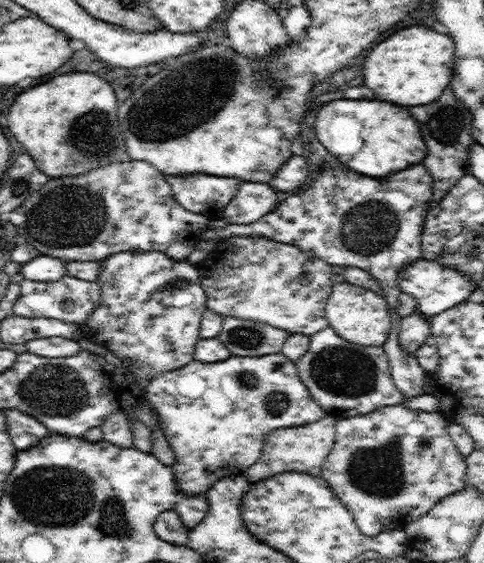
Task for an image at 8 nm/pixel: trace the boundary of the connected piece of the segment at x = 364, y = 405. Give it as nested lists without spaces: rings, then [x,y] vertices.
[[[329,325],[309,336],[308,351],[296,367],[314,401],[327,415],[337,420],[364,415],[405,401],[404,394],[394,385],[383,346],[351,344]]]

